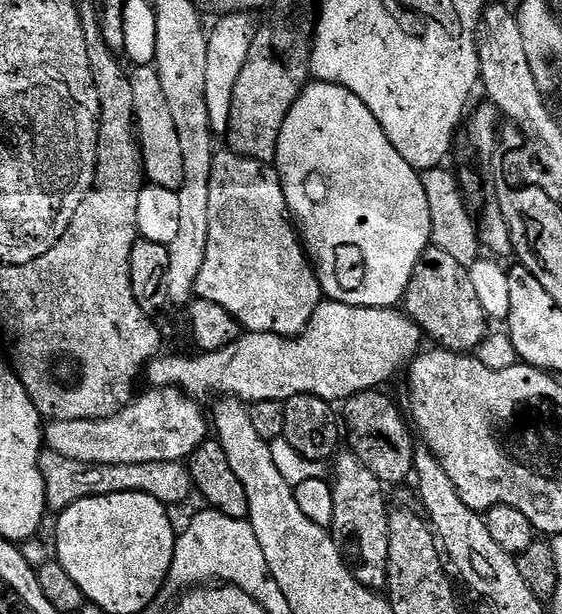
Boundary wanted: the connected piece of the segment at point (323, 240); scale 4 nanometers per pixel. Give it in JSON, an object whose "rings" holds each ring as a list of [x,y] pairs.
{"rings":[[[318,80],[307,84],[301,91],[299,98],[289,109],[285,122],[281,125],[280,138],[277,140],[276,156],[273,163],[279,172],[279,179],[283,185],[283,195],[287,201],[288,215],[307,251],[315,274],[319,278],[319,286],[330,301],[349,304],[350,306],[382,306],[395,308],[404,301],[407,285],[413,276],[413,268],[424,250],[431,242],[431,217],[429,216],[429,200],[425,200],[425,188],[420,171],[414,170],[393,144],[389,144],[389,136],[377,124],[377,116],[349,92],[349,88],[341,88],[337,84],[329,84]]]}

